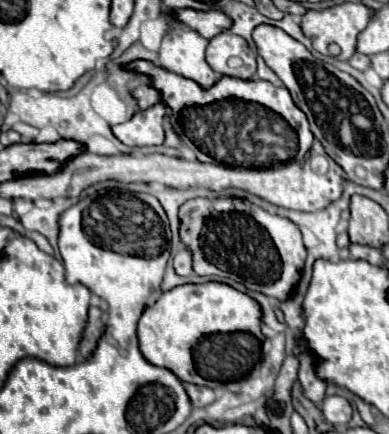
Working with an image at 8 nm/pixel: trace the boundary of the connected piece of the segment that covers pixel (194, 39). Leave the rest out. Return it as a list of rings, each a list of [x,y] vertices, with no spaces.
[[[175,24],[161,42],[159,64],[165,70],[189,78],[207,90],[221,78],[205,60],[207,44],[209,40],[201,38],[201,34],[197,34],[193,28]]]

